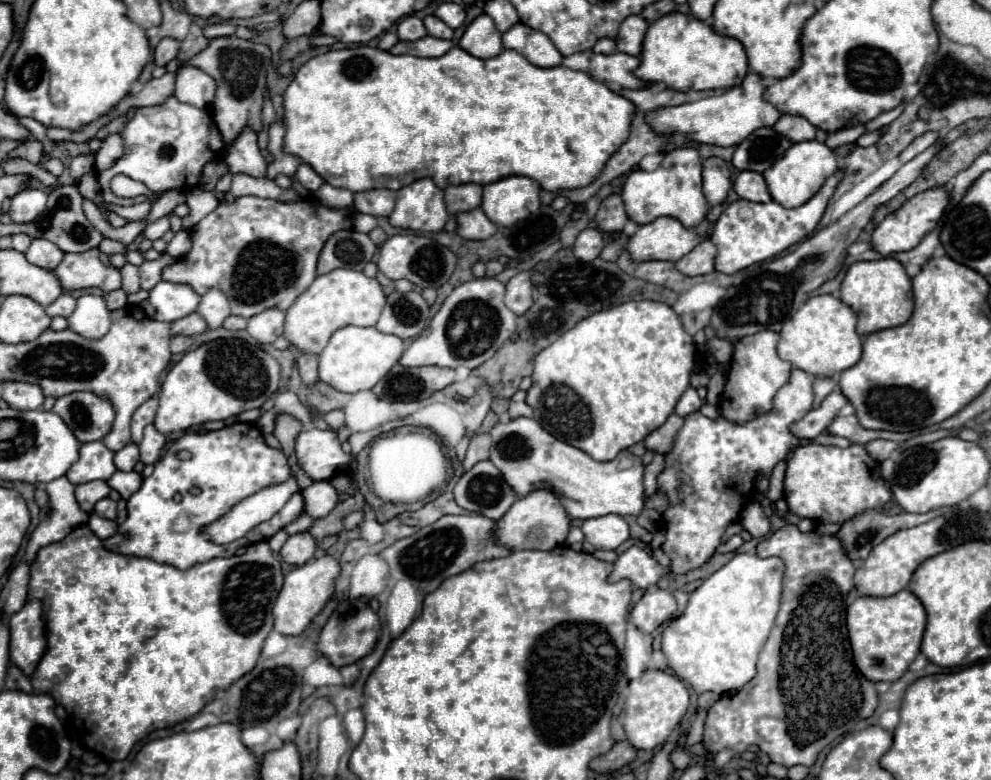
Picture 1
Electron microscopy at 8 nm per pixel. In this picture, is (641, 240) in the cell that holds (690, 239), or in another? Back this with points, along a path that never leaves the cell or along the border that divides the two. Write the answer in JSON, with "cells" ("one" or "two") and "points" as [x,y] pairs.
{"cells":"one","points":[[675,242]]}

